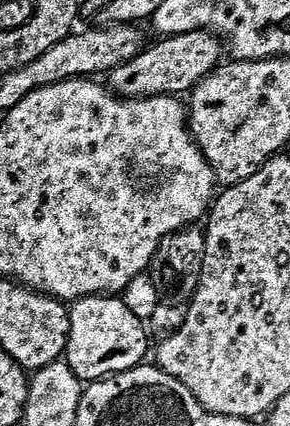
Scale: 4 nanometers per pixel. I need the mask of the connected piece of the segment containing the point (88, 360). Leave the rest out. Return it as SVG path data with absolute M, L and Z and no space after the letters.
M90 295L87 299L76 300L69 307L69 340L65 346L64 362L69 364L75 377L79 377L86 384L100 379L109 379L124 371L134 370L146 362L145 354L148 351L150 354L151 351L151 343L149 347L149 335L145 332L145 327L143 320L128 308L124 298Z

